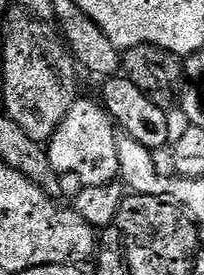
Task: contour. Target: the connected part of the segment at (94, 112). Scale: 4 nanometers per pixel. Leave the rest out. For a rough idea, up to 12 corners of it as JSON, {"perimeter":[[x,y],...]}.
{"perimeter":[[78,99],[47,141],[58,176],[102,187],[121,175],[118,129]]}

